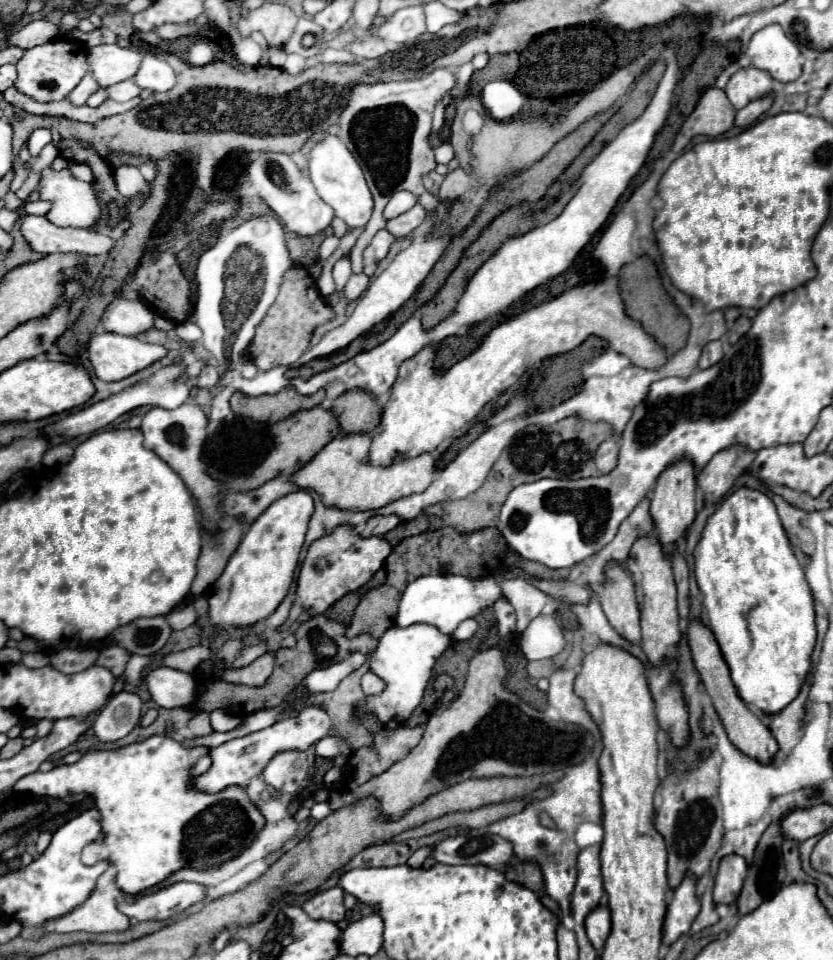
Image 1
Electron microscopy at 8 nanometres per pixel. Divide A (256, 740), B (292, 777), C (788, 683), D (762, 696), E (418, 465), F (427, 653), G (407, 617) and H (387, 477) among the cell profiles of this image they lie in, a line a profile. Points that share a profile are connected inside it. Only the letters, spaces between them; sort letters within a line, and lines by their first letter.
A
B
C D
E H
F
G

